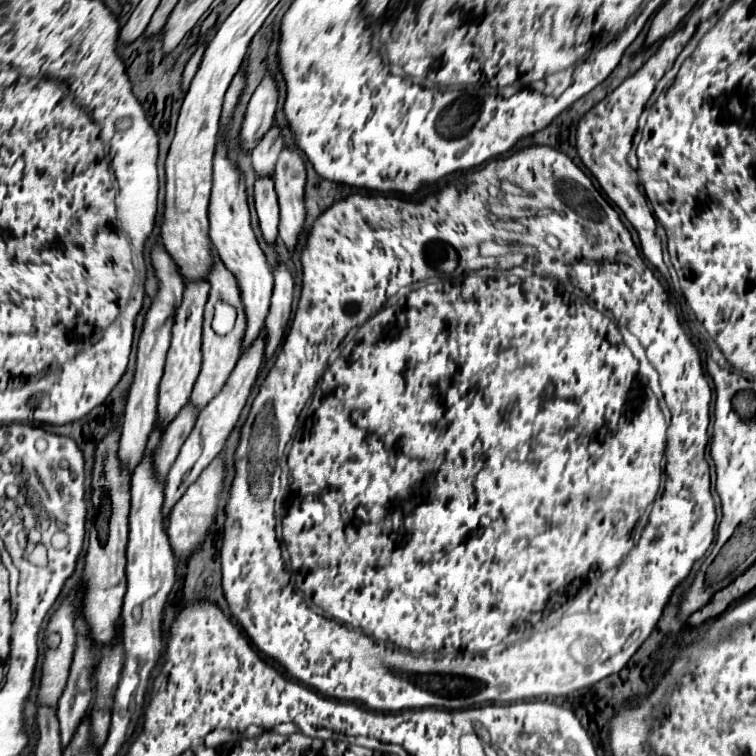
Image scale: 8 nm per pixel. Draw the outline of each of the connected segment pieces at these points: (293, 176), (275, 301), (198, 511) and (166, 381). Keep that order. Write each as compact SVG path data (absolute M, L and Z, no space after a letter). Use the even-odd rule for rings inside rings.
M288 147L282 149L280 159L274 171L276 195L280 205L280 239L286 247L294 247L298 235L304 225L304 183L306 183L306 169L304 161L296 151Z
M278 259L274 265L274 293L272 293L272 303L270 303L270 313L266 317L266 329L268 329L268 341L266 341L266 359L270 359L284 335L286 323L290 319L290 309L292 309L292 271L288 269L286 263Z
M218 455L218 457L202 471L202 475L196 479L196 483L188 487L188 491L184 493L184 497L182 497L182 499L172 507L172 511L168 513L166 531L168 531L168 537L170 537L172 551L176 553L178 559L190 557L190 555L200 547L200 543L206 539L208 527L210 527L210 523L214 521L214 515L216 515L216 505L218 505L218 497L220 497L220 493L222 493L224 475L226 475L226 473L224 473L224 459L222 459L222 455Z
M204 279L204 283L184 283L184 299L176 313L176 321L174 321L174 329L172 329L172 345L168 351L166 369L164 369L164 377L162 377L160 393L158 393L158 421L162 425L168 425L180 413L180 409L188 403L192 387L198 379L200 365L202 365L202 351L200 351L202 315L204 315L204 305L208 299L208 289L210 289L210 285L206 279Z

